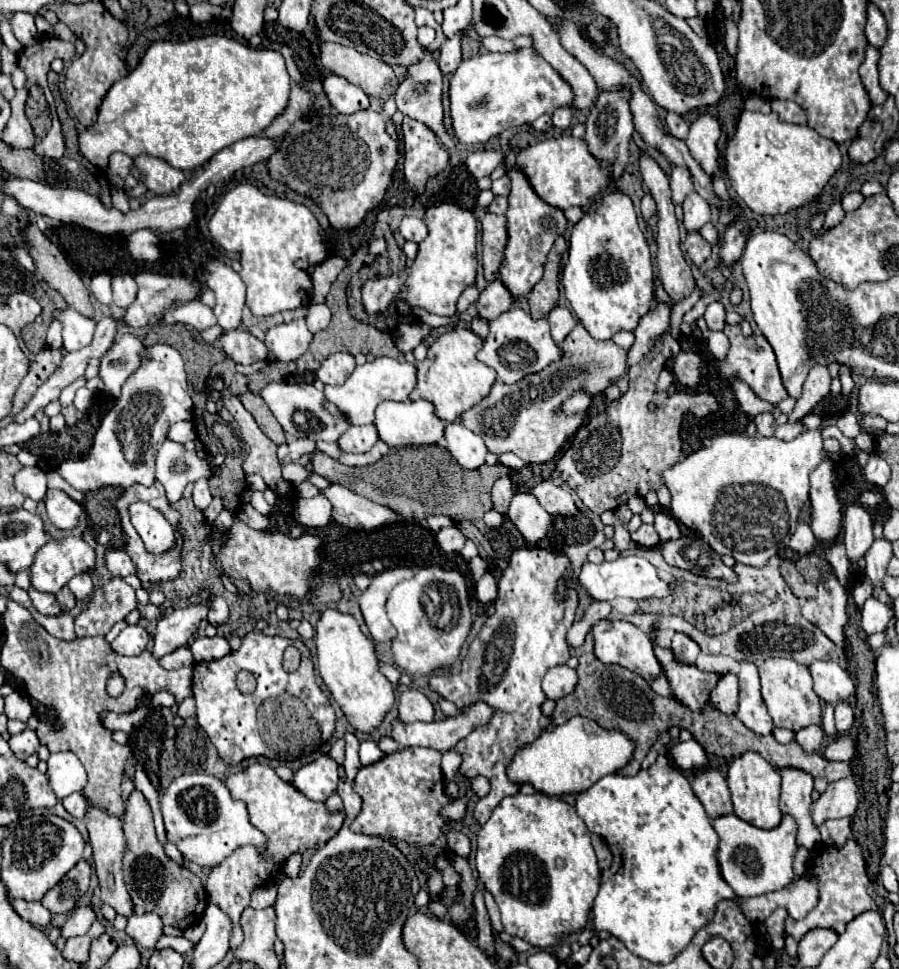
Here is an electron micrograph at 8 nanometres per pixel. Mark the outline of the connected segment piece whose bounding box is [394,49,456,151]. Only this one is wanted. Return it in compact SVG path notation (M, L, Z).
M424 49L424 55L418 63L406 67L406 73L404 73L404 81L400 83L394 99L398 103L398 109L408 115L410 119L416 119L424 125L428 125L440 139L442 145L446 145L450 151L456 149L456 143L454 143L454 137L446 131L444 127L444 109L442 109L442 71L440 71L440 51L430 51L430 49Z

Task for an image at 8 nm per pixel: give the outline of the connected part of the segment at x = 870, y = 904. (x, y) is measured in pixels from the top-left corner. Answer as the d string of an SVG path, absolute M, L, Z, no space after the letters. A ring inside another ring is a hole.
M848 837L842 847L820 843L818 847L812 849L810 863L816 863L816 867L808 865L808 871L812 871L812 875L818 883L818 891L820 891L818 905L802 921L794 921L792 917L786 917L786 921L784 921L786 935L800 941L810 929L818 929L818 927L826 927L836 933L844 933L848 921L852 921L856 915L860 915L868 909L876 909L876 901L870 895L872 881L866 871L866 859L862 855L862 847L852 837Z

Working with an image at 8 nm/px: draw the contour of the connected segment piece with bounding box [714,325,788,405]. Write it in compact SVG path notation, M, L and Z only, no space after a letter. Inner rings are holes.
M726 325L724 327L724 333L730 339L730 351L728 351L728 355L726 355L724 361L716 361L714 363L714 369L722 377L726 377L726 379L730 379L732 373L736 373L740 379L744 379L754 389L754 393L760 399L764 399L768 403L774 403L776 405L782 399L786 399L788 397L788 391L786 391L784 383L782 383L782 377L780 377L780 371L778 371L778 365L776 365L776 355L772 351L770 343L762 335L744 337L738 325Z

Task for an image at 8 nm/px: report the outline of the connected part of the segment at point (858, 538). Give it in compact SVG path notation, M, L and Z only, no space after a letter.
M846 505L844 507L844 545L850 563L856 569L864 569L864 549L872 545L872 519L866 507L862 505Z

